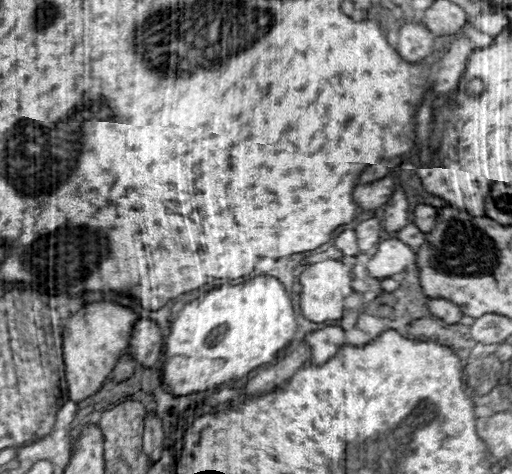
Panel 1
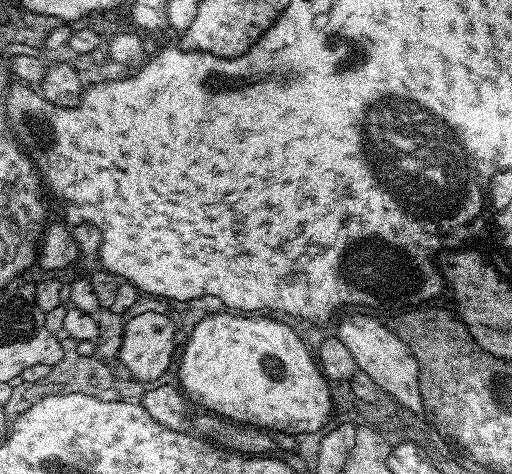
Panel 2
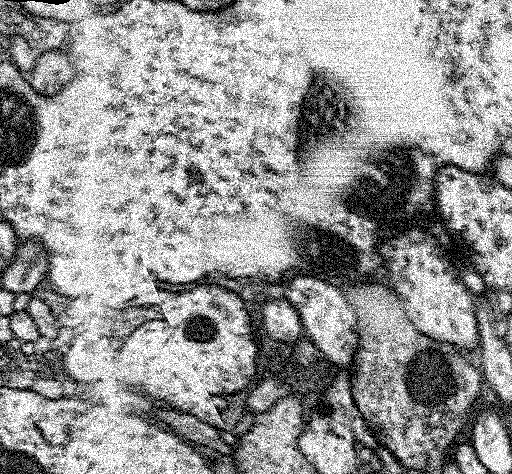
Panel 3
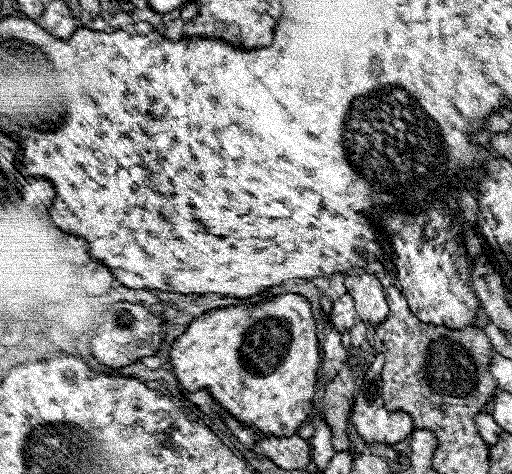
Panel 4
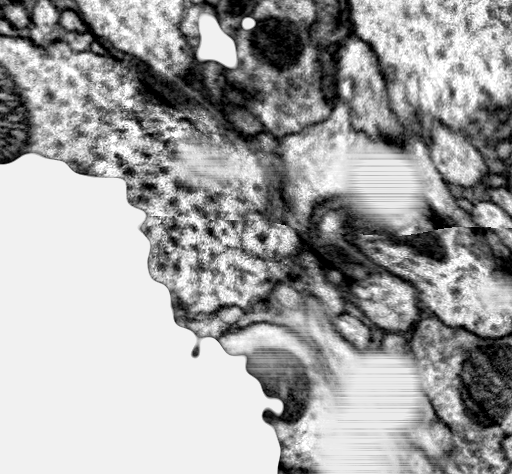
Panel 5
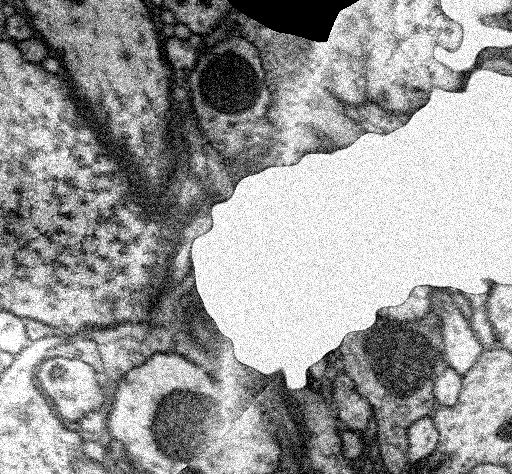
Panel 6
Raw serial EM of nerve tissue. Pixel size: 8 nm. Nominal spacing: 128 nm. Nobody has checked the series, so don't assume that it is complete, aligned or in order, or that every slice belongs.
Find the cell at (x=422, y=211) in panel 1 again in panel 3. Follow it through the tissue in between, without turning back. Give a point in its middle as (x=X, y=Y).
(x=1, y=301)

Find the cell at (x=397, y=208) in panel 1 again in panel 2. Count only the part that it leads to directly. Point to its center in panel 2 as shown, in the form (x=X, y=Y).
(x=81, y=295)

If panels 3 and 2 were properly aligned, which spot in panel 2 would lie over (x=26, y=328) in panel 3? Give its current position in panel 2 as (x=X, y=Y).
(x=76, y=322)

